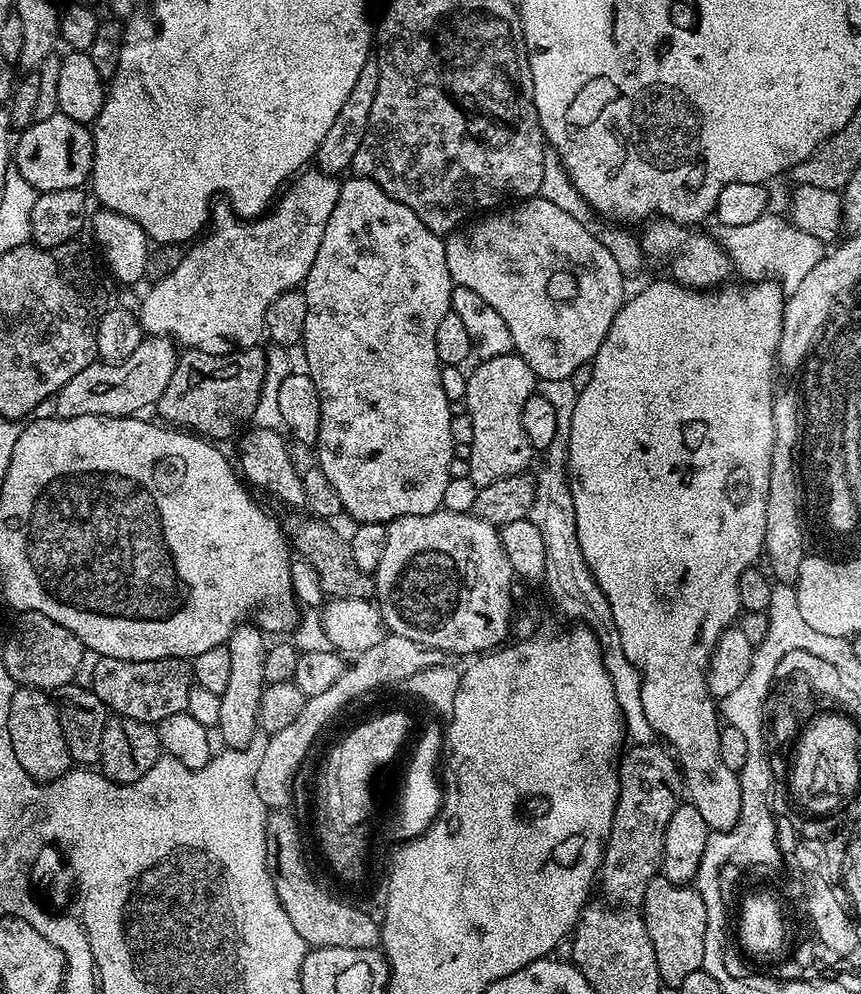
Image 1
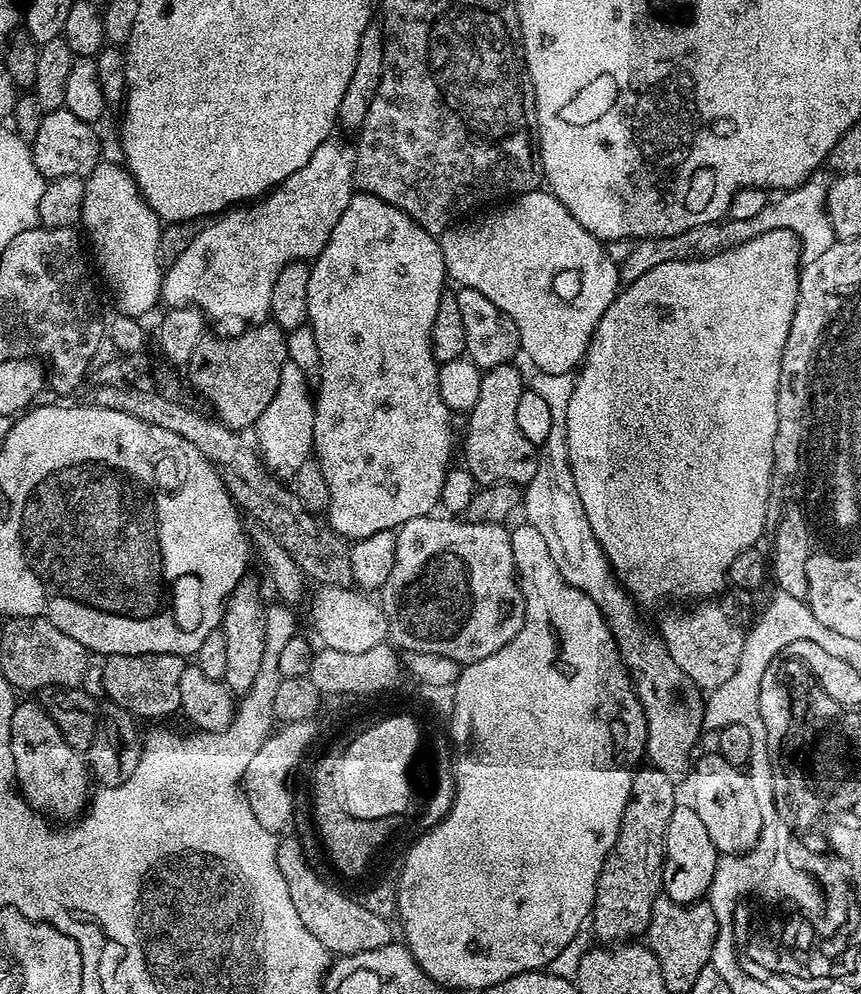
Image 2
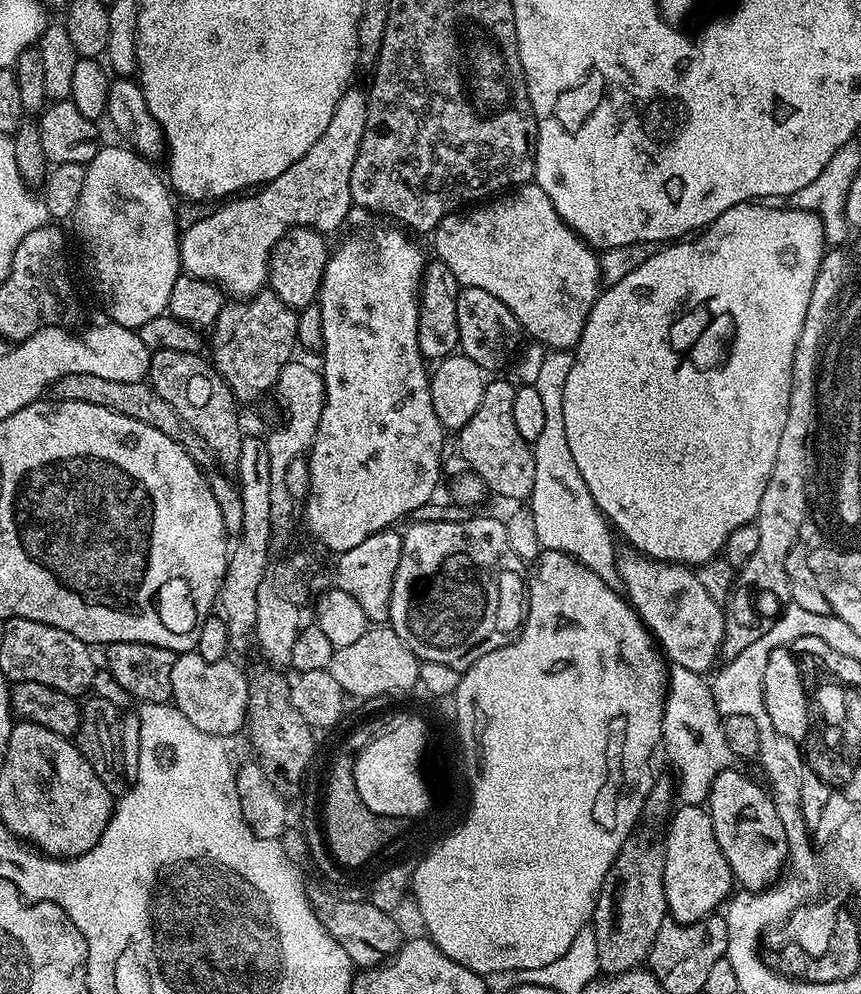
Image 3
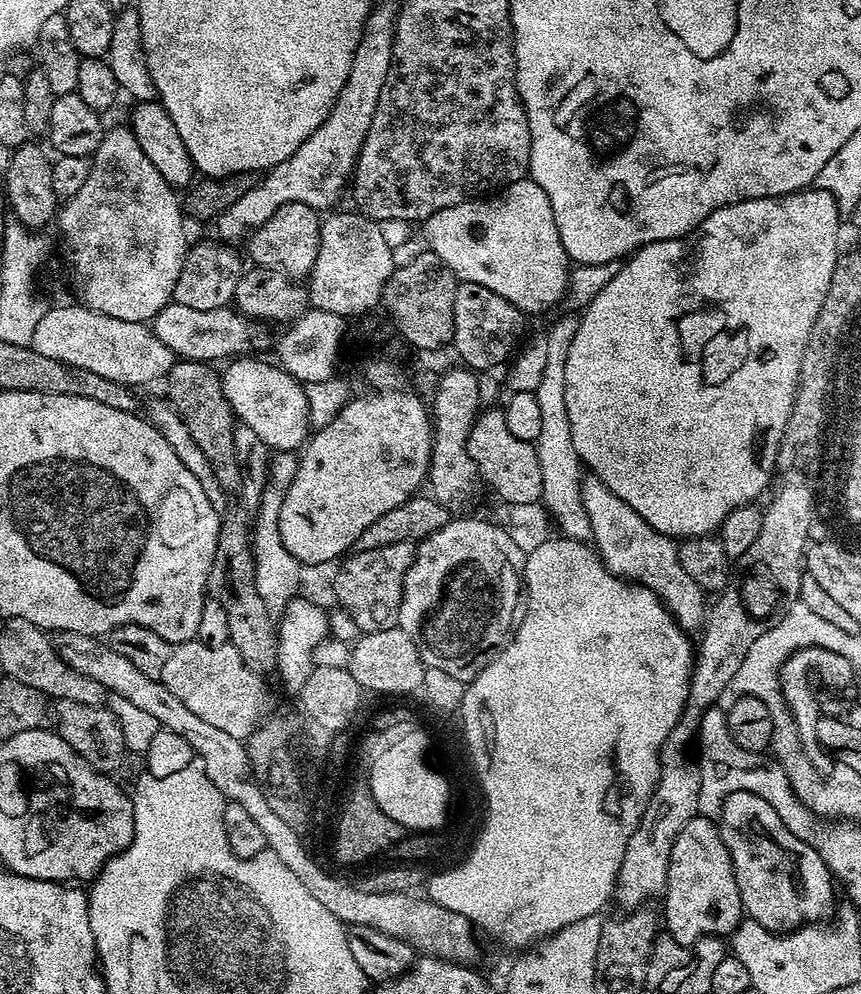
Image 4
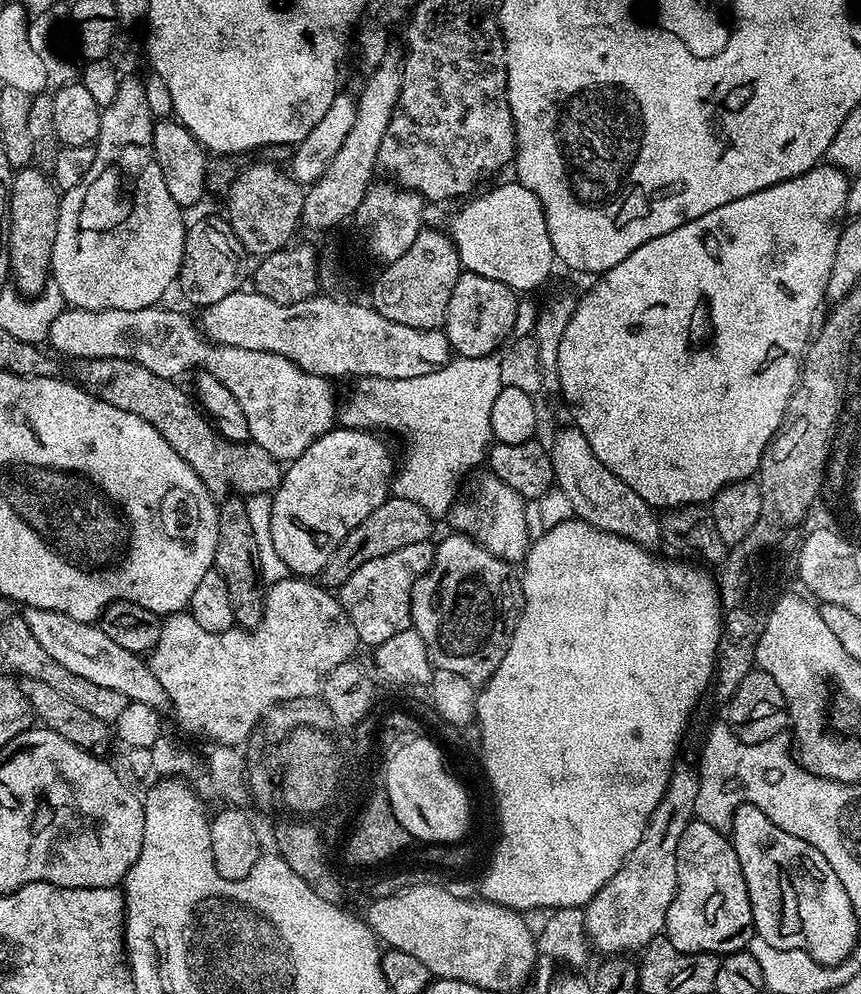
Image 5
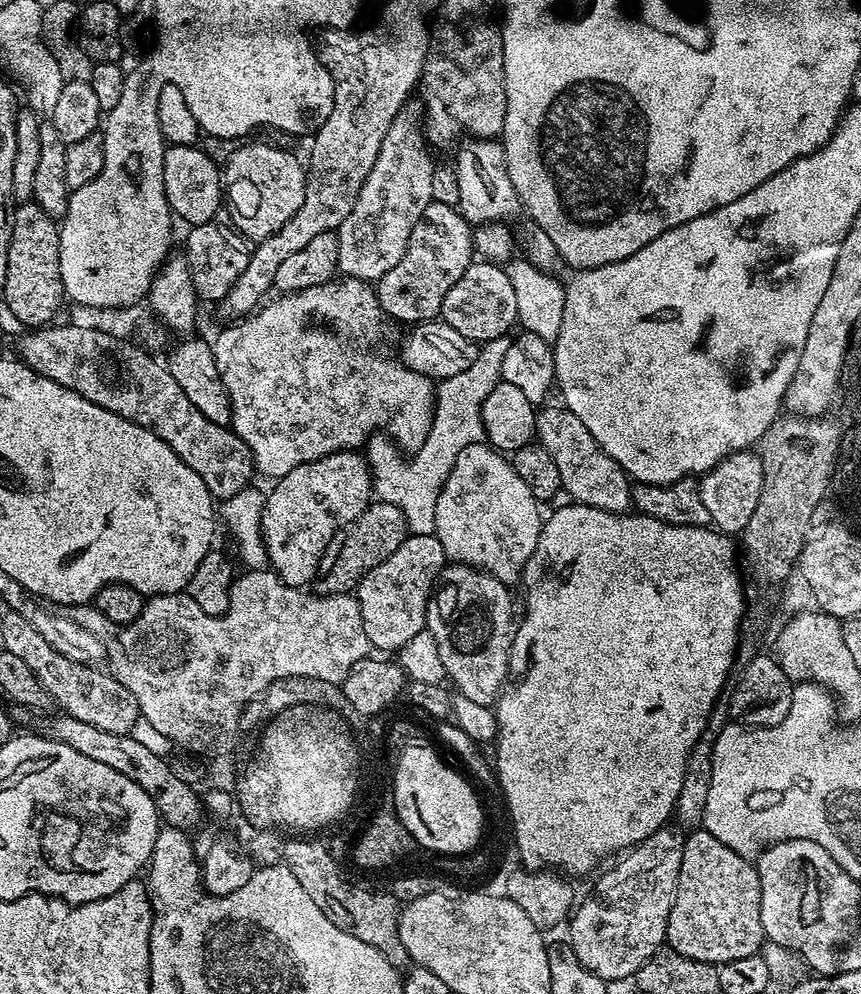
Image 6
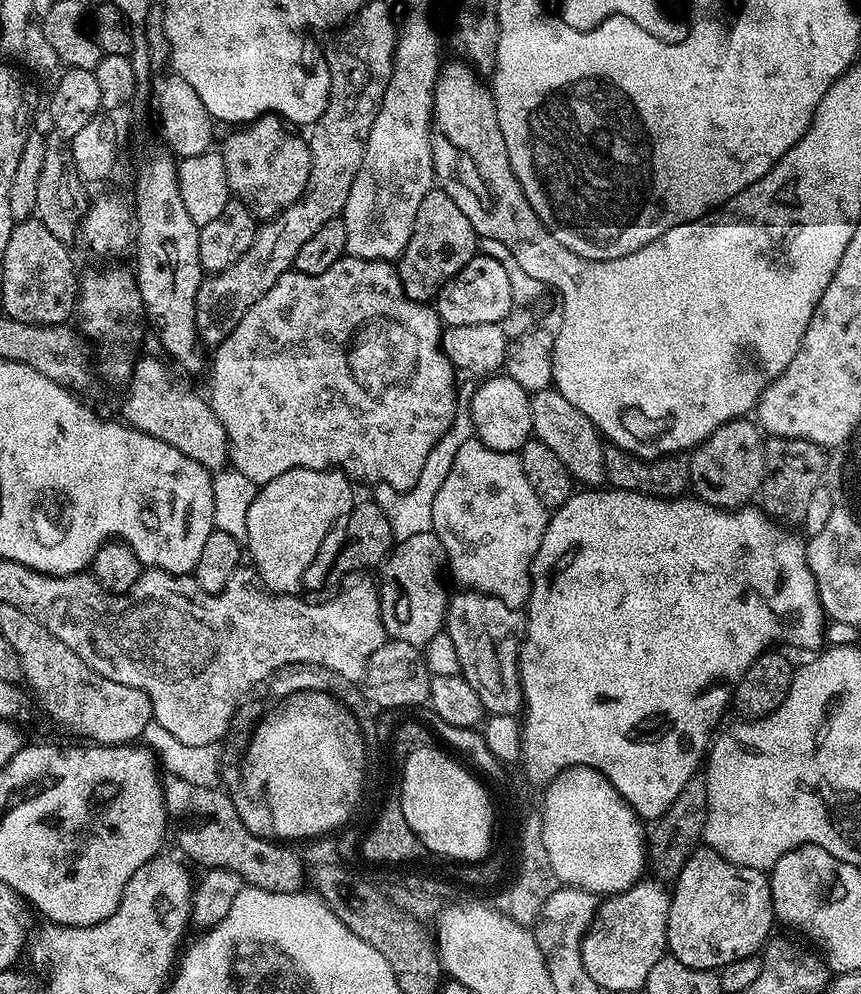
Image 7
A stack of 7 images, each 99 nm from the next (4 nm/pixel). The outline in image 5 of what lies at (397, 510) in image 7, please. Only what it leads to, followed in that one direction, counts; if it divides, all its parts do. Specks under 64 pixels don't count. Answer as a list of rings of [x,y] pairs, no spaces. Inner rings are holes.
[[[496,354],[482,358],[456,356],[441,368],[418,378],[395,380],[362,376],[339,401],[338,416],[343,427],[365,430],[397,428],[398,431],[404,432],[404,461],[401,464],[399,461],[398,471],[392,477],[391,495],[406,498],[409,502],[422,506],[422,510],[426,510],[426,514],[430,514],[433,521],[440,522],[443,516],[445,519],[451,513],[458,495],[456,483],[460,479],[463,481],[469,473],[476,470],[471,468],[485,463],[488,449],[493,443],[490,410],[494,407],[494,398],[498,398],[500,389],[504,387],[500,359]]]

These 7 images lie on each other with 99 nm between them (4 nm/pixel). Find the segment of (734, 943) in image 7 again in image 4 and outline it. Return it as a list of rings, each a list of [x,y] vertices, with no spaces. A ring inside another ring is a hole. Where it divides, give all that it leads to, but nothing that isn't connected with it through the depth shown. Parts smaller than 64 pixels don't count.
[[[699,814],[690,818],[690,822],[686,822],[686,826],[682,826],[682,830],[678,830],[678,838],[674,838],[674,846],[670,850],[670,866],[668,867],[668,886],[662,893],[662,901],[664,900],[664,916],[662,912],[662,924],[666,927],[667,935],[674,937],[678,942],[683,944],[693,944],[696,940],[701,940],[704,936],[719,936],[721,938],[731,937],[732,933],[740,927],[742,921],[745,919],[746,913],[744,910],[744,903],[740,897],[740,891],[738,890],[738,882],[736,881],[736,875],[734,874],[734,866],[732,865],[732,859],[730,858],[730,850],[726,850],[724,845],[724,839],[720,833],[717,821],[715,819],[701,816]]]

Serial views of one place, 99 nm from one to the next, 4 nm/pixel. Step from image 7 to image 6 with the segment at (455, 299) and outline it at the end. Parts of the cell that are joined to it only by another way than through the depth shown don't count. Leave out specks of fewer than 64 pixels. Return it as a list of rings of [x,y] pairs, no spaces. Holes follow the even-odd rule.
[[[483,258],[477,259],[454,286],[450,286],[446,298],[442,298],[439,319],[444,320],[458,334],[477,342],[487,342],[499,336],[509,335],[517,323],[518,302],[514,298],[514,286],[499,263]]]

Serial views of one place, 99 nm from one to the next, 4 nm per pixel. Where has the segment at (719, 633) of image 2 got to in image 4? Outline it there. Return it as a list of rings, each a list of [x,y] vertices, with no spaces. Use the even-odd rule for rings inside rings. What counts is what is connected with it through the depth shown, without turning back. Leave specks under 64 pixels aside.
[[[585,475],[580,481],[580,493],[586,518],[590,518],[591,543],[608,571],[633,585],[649,588],[681,628],[699,629],[706,620],[706,593],[686,570],[682,570],[677,541],[666,534],[658,534],[658,530],[654,530],[636,510],[626,506],[626,502],[597,476]]]

